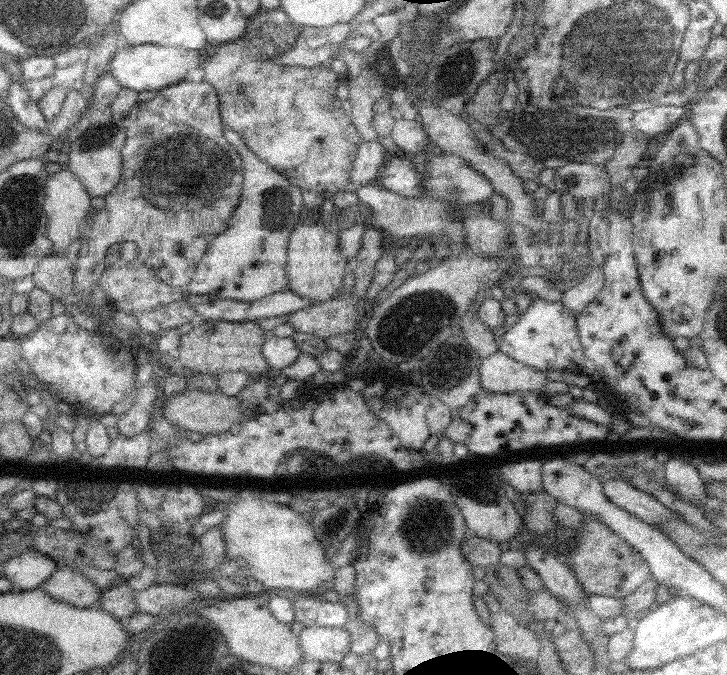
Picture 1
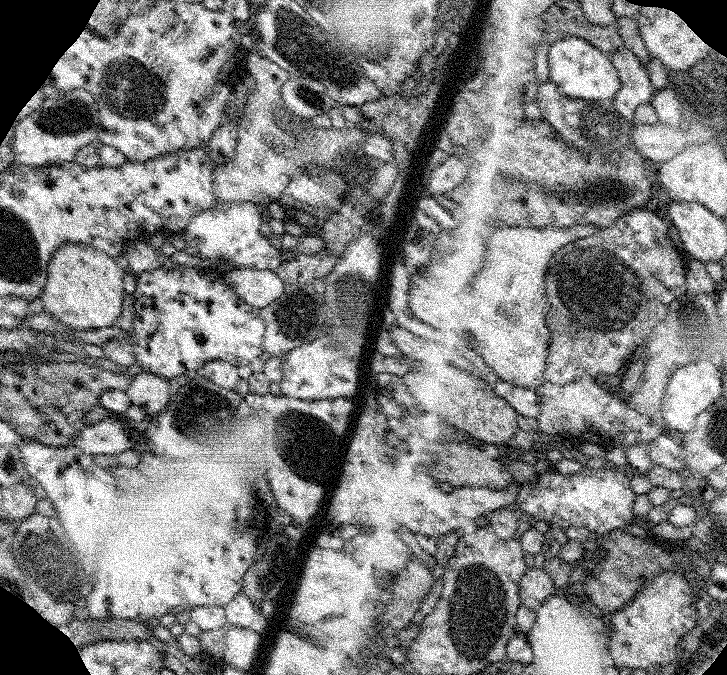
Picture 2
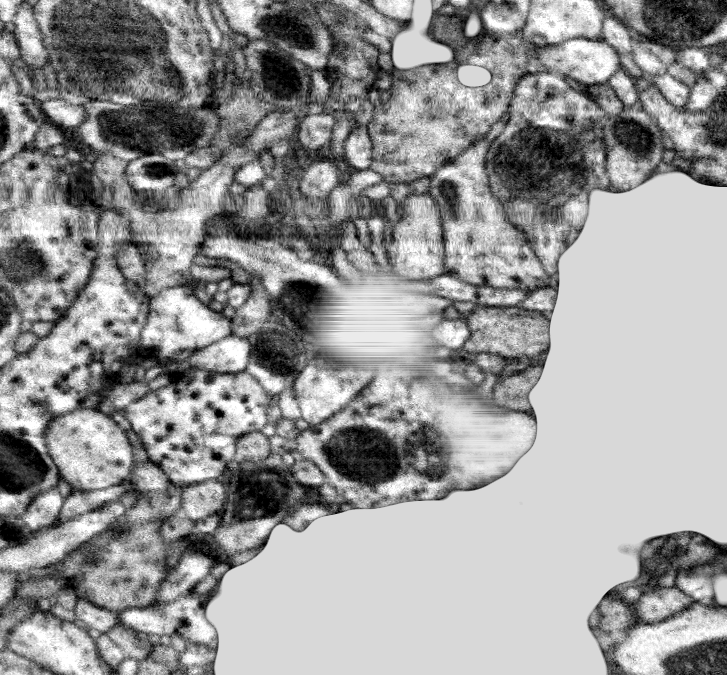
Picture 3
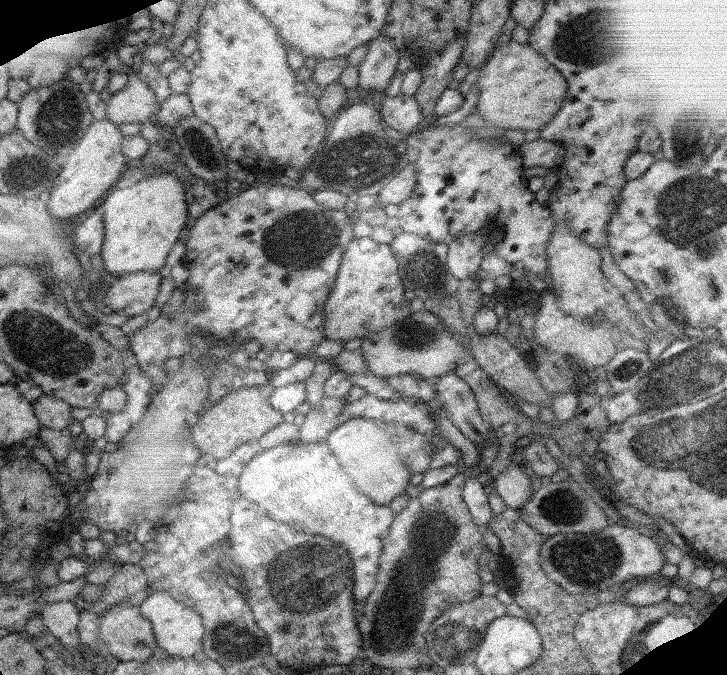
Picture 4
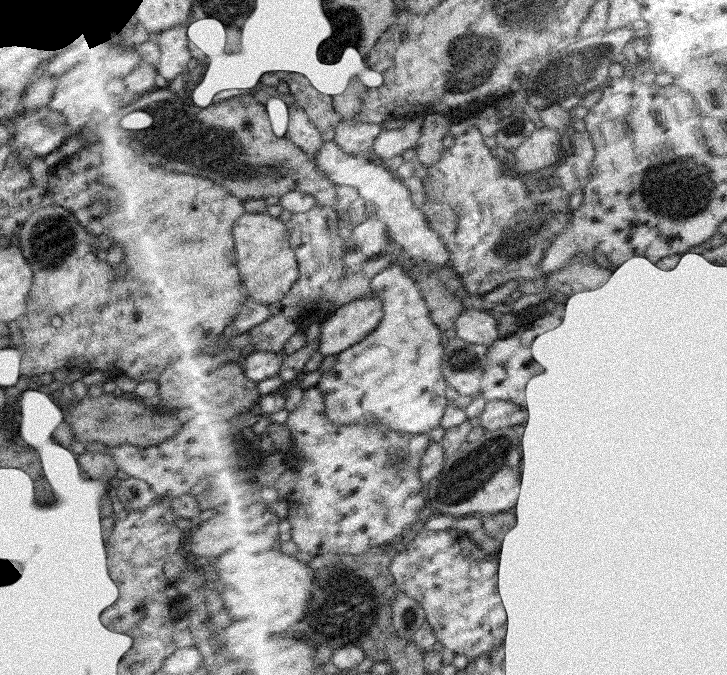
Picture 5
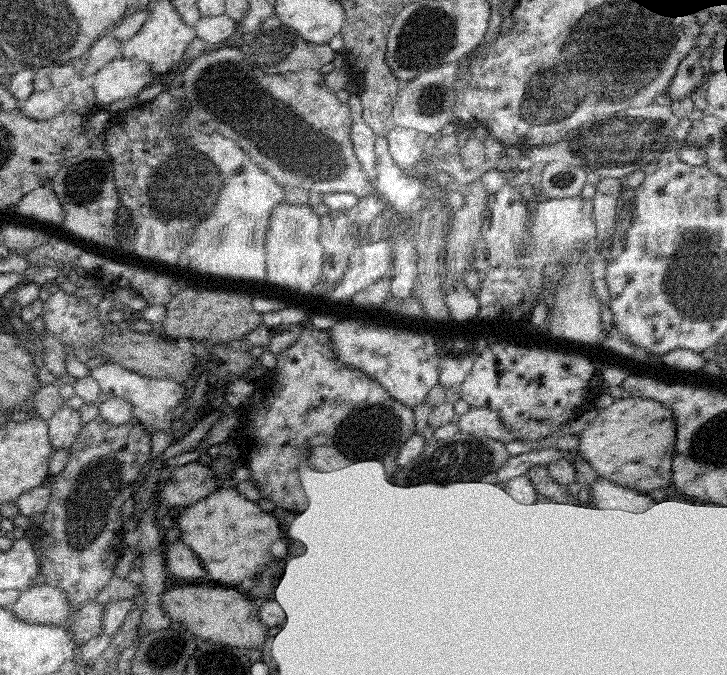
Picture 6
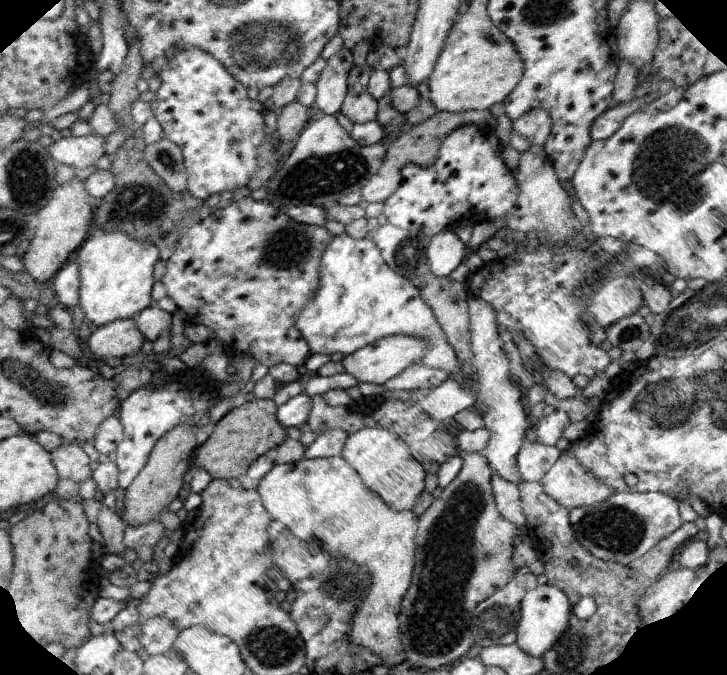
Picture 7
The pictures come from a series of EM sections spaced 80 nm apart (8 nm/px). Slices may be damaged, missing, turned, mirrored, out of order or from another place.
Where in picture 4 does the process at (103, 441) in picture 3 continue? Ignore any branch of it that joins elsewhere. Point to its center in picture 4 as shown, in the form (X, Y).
(519, 89)

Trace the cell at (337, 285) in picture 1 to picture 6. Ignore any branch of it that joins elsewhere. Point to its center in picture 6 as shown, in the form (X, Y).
(292, 263)

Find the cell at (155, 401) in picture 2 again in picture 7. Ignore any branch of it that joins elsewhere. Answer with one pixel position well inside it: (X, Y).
(358, 106)

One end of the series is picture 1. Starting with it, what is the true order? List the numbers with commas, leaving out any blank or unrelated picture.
1, 3, 2, 4, 6, 7, 5

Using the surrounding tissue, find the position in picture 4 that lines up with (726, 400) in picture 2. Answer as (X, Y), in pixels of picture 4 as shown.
(160, 651)

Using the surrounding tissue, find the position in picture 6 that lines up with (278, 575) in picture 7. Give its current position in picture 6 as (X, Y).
(137, 237)

